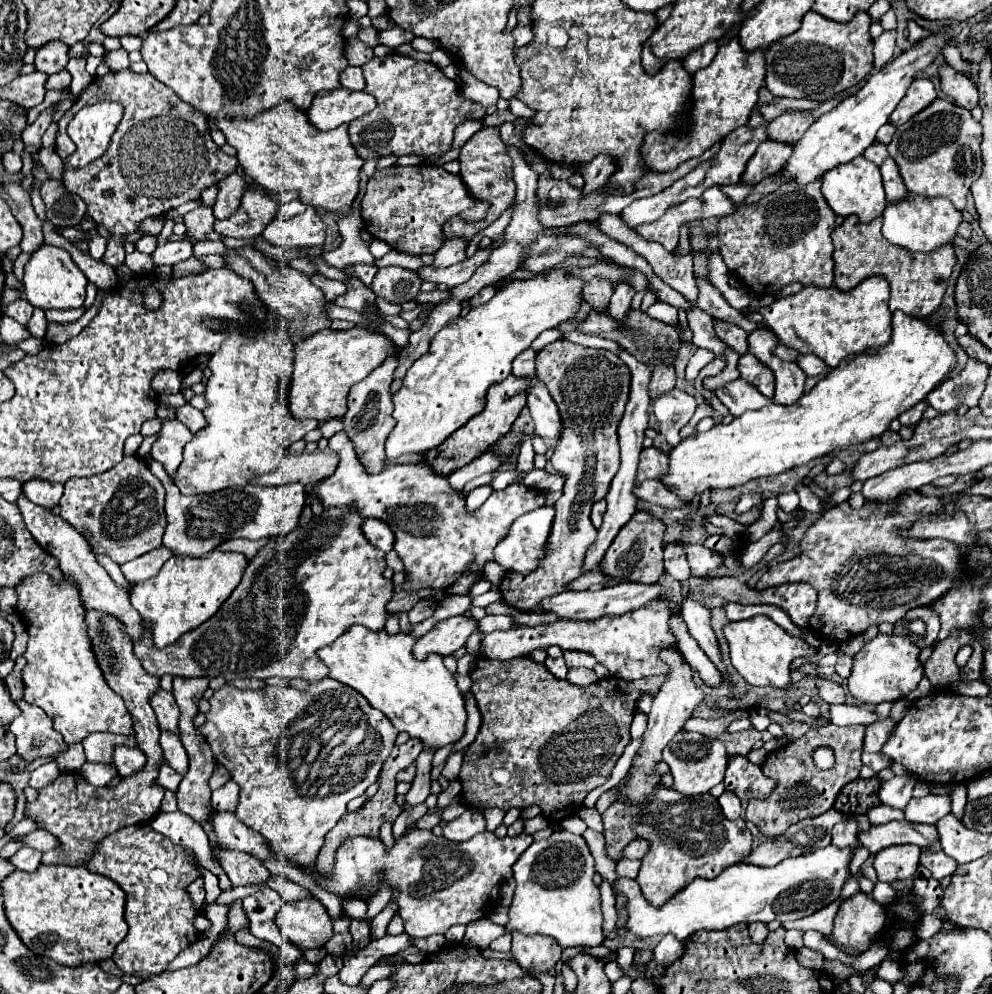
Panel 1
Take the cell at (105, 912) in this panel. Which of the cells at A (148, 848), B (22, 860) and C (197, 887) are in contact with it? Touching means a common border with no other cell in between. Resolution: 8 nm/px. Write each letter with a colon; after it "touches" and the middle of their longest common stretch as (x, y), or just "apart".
A: touches (124, 905)
B: touches (27, 871)
C: apart

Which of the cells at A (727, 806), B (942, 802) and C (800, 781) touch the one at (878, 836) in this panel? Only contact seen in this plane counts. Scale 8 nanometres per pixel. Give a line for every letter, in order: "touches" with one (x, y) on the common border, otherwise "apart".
A: apart
B: touches (918, 822)
C: apart

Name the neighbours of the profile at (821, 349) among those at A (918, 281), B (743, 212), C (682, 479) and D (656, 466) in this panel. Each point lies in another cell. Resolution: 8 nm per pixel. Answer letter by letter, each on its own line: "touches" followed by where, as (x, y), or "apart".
A: touches (865, 279)
B: touches (818, 285)
C: touches (869, 348)
D: apart

